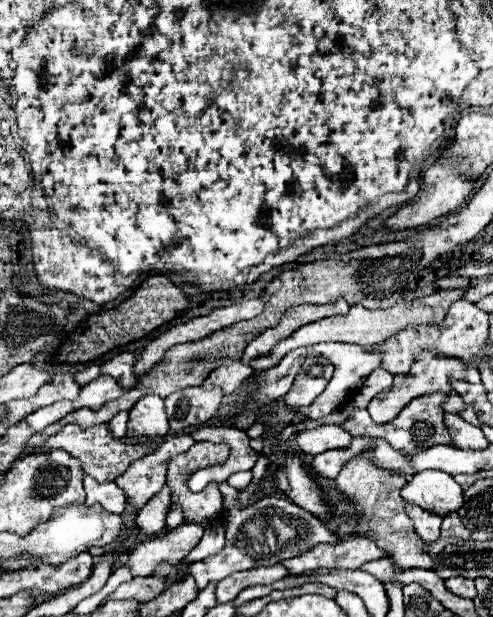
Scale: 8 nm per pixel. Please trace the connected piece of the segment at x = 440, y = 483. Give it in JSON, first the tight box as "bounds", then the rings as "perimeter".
{"bounds":[400,470,464,516],"perimeter":[[[438,470],[418,472],[410,482],[406,482],[400,494],[406,502],[430,508],[430,512],[438,512],[440,516],[456,512],[464,500],[462,488],[454,478]]]}

